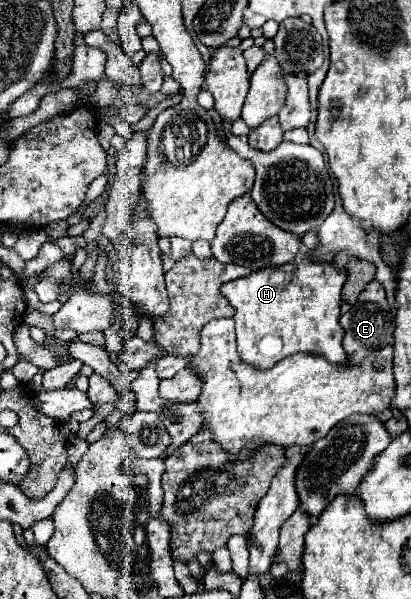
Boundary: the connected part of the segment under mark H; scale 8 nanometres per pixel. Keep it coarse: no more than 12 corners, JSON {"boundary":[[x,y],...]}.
{"boundary":[[303,256],[223,284],[237,350],[347,360],[347,272]]}

